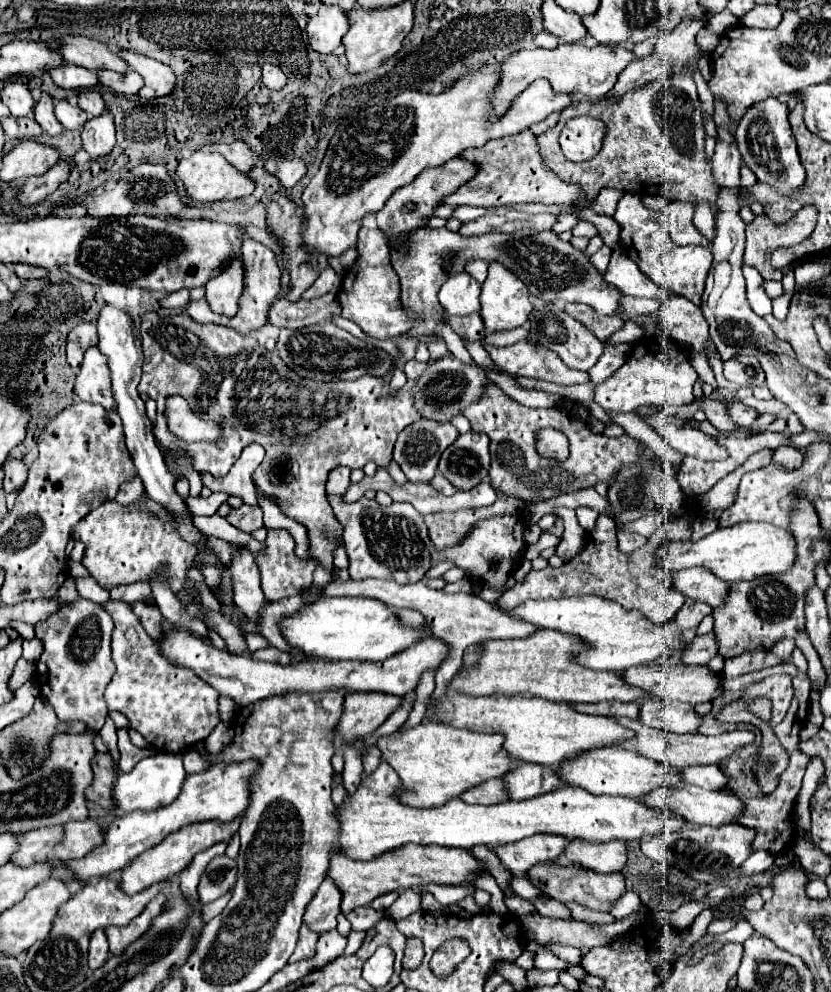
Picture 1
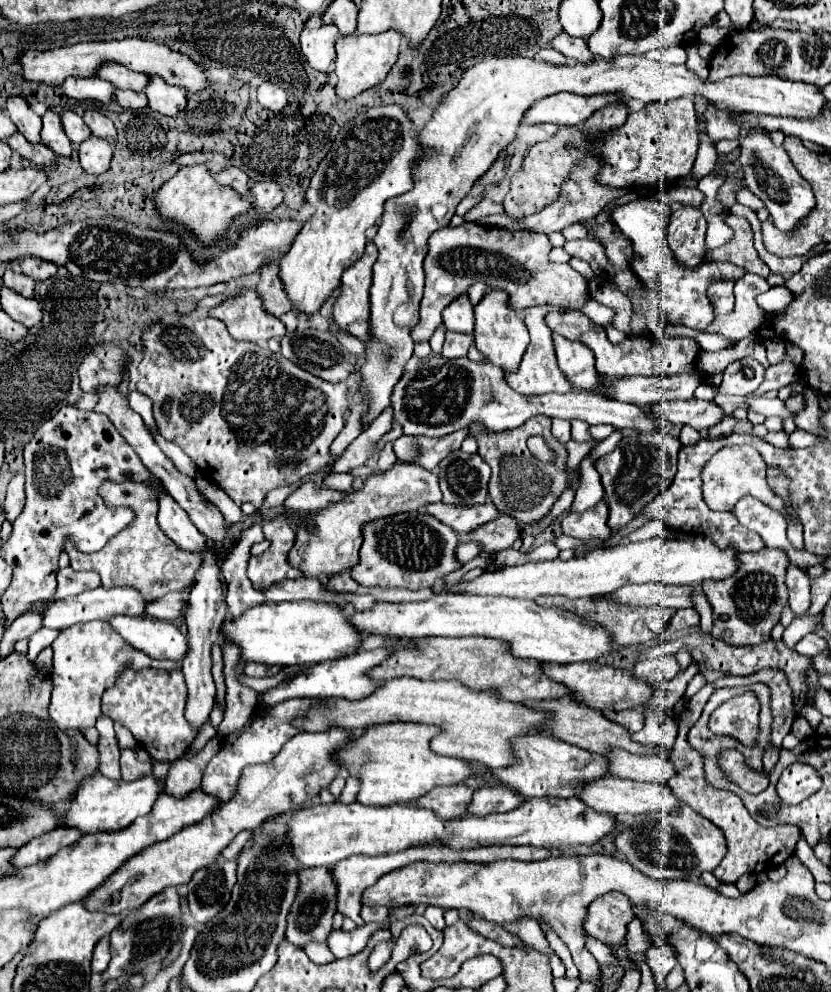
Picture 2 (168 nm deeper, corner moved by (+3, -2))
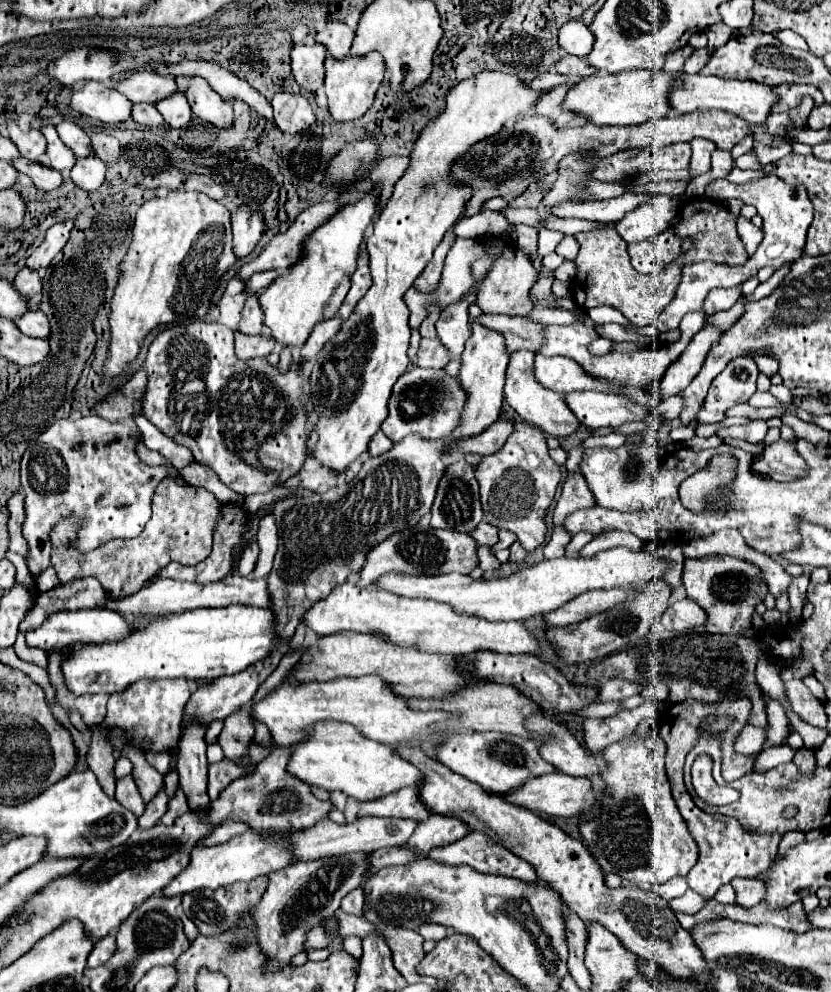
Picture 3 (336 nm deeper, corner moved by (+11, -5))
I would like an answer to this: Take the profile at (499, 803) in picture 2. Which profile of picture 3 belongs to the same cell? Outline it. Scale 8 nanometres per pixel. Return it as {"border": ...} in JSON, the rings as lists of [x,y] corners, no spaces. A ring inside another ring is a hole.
{"border":[[[430,815],[418,825],[406,847],[412,853],[424,855],[434,847],[444,847],[448,843],[454,843],[456,839],[462,839],[464,835],[468,835],[468,827],[462,821],[444,815]]]}

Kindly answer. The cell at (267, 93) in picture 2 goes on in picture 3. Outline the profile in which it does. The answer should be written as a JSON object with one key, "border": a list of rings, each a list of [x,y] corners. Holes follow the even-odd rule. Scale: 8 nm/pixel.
{"border":[[[288,92],[276,93],[272,99],[272,107],[274,107],[276,127],[282,133],[296,135],[296,133],[310,131],[312,127],[318,125],[318,119],[316,119],[310,103],[302,95]]]}

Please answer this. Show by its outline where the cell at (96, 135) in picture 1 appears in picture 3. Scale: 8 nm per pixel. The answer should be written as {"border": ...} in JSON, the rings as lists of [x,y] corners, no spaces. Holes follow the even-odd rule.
{"border":[[[90,155],[86,159],[78,159],[76,165],[70,171],[70,177],[76,187],[84,191],[96,191],[104,183],[104,173],[106,165],[96,159],[96,155]]]}

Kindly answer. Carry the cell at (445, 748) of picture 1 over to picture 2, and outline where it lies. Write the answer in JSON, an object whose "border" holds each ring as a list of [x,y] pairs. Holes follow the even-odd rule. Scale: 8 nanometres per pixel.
{"border":[[[394,722],[366,728],[358,740],[338,752],[342,766],[362,780],[358,802],[366,806],[392,806],[418,800],[436,786],[460,784],[476,774],[474,766],[450,756],[440,756],[430,750],[430,740],[440,728],[414,722]]]}

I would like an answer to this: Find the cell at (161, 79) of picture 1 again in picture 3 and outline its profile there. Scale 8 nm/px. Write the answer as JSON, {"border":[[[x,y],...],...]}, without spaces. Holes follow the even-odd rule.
{"border":[[[180,93],[170,95],[168,99],[162,99],[160,103],[156,103],[156,109],[160,111],[160,115],[168,123],[168,127],[174,127],[174,129],[186,127],[192,119],[192,109],[190,109],[186,97]]]}

